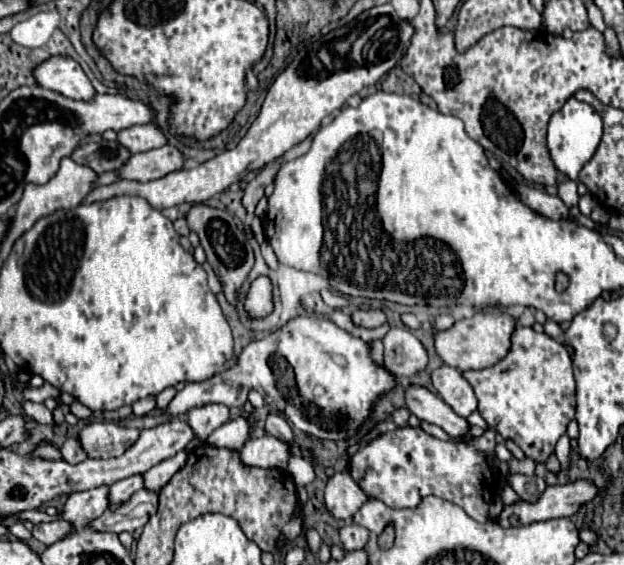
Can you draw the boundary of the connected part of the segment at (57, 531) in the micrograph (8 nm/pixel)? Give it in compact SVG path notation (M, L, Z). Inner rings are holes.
M53 520L53 522L47 522L47 524L37 524L33 528L33 536L39 542L43 542L45 546L49 546L49 544L65 538L65 534L69 534L69 532L73 532L73 528L65 520Z

